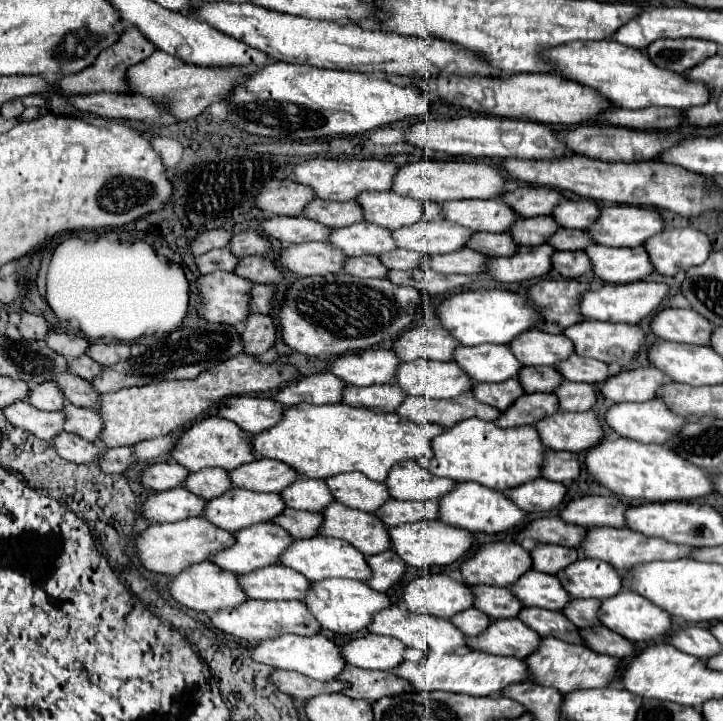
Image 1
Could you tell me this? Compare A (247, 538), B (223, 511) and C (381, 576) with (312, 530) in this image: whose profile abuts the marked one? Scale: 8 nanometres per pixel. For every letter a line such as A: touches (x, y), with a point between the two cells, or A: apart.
A: touches (284, 529)
B: touches (279, 514)
C: apart

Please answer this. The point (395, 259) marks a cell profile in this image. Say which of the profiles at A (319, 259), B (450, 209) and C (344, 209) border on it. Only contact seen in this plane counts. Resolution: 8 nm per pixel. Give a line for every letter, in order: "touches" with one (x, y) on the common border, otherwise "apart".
A: apart
B: apart
C: apart

